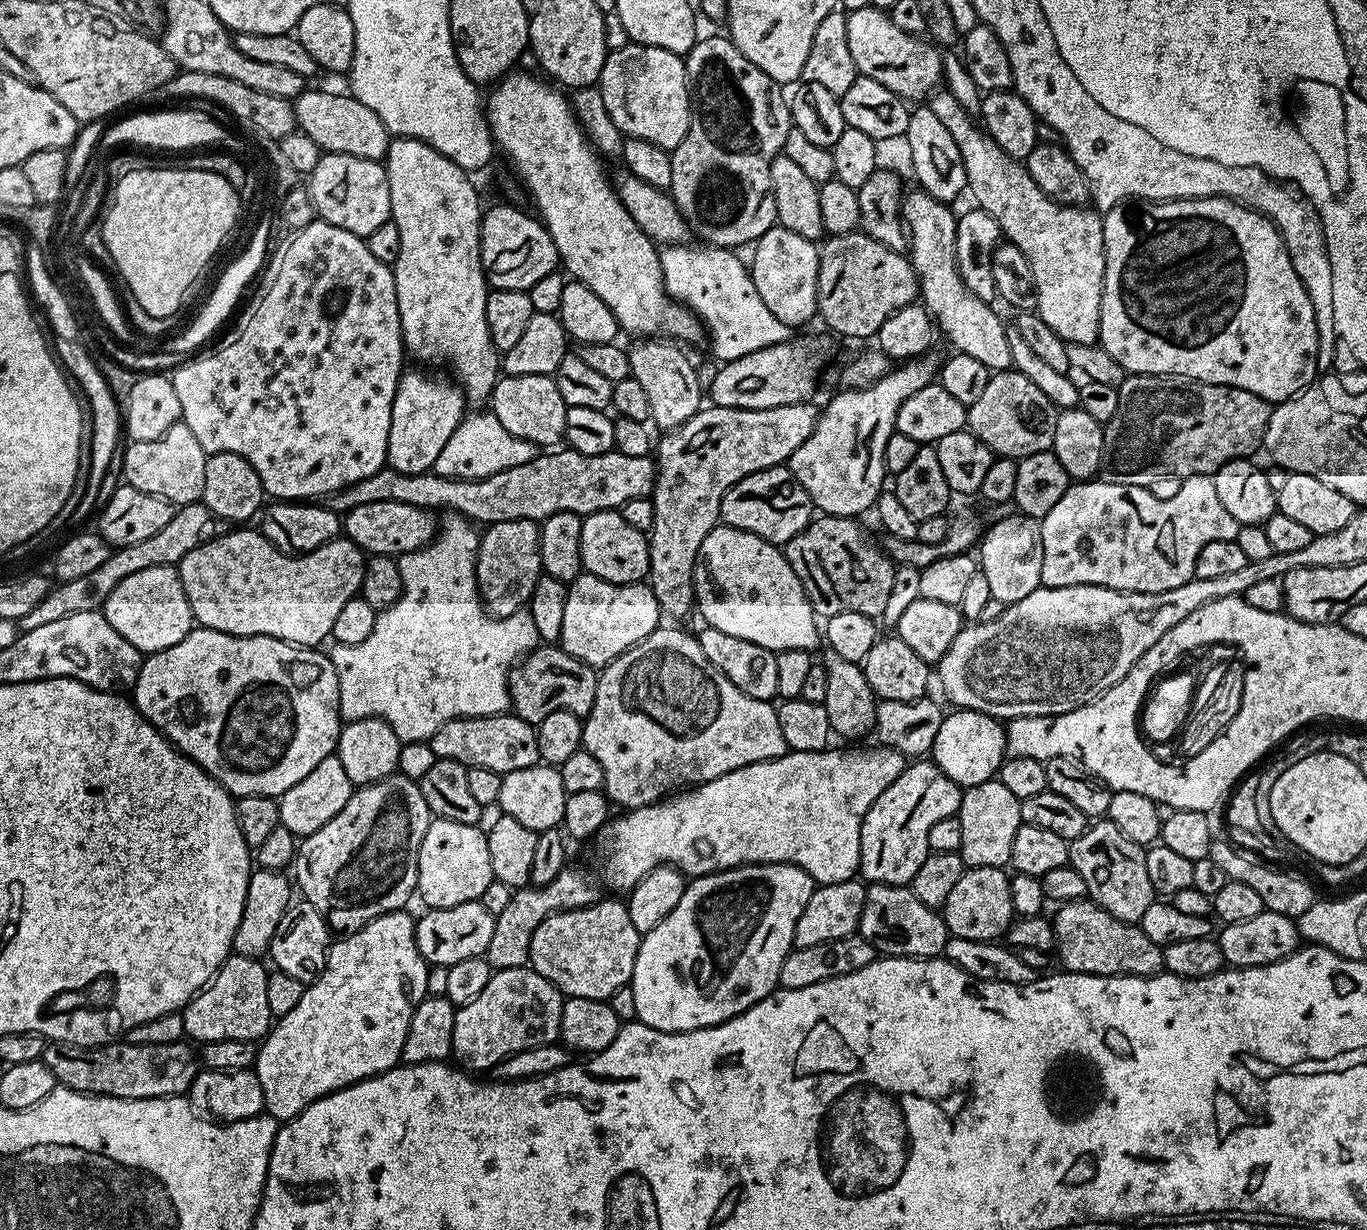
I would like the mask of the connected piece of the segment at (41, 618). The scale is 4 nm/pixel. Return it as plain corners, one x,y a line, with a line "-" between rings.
203,502
181,504
177,507
174,518
170,518
170,522
163,530
158,530
158,534
145,538
142,542
134,542
134,546
113,550
110,558
106,558
106,562
102,562
102,566
98,566
98,570
93,570
91,574
73,580
61,580
55,586
49,587
46,598
42,598
42,602
38,602
34,610
30,610
20,619
19,631
34,630
58,618
66,618
66,614
86,614
103,609
106,598
110,598
114,586
118,586
122,578
130,578
130,574
138,574
138,570
150,570
154,566
179,565
182,557
190,550
217,534
229,531
229,528
229,521
214,519

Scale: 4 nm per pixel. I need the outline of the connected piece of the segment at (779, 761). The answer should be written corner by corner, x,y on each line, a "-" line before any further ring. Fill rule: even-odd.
875,746
876,748
844,748
841,752
832,752
825,750
821,752
796,752
787,751
783,756
758,762
750,766
742,766
730,774
722,774
722,778
714,778
705,784
695,785
691,790
681,790
667,798
657,800
654,804
647,804
641,808
634,808
625,811
624,816
609,819
608,823
602,829
604,836
604,848
608,853
604,856
604,880
603,883
609,884
612,888
621,888
624,894
632,891
632,887
644,877
650,870
661,866
671,866
679,868
685,877
695,878
698,876
709,876
711,872
724,872
727,868
741,868
744,864
793,864
806,874
817,884
837,884
853,879
860,870
860,835
862,834
862,822
870,810
870,806
902,774
906,766
906,757
898,750

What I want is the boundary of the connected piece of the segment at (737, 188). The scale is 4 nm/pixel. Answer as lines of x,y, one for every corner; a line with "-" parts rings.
727,35
697,39
684,60
684,69
688,75
692,117
686,138
682,138
680,145
670,152
670,195
687,220
689,229
695,235
697,232
705,245
736,250
739,244
751,245
759,240
766,230
777,223
770,166
773,158
783,153
786,134
790,134
794,127
792,109
786,96
780,93
783,91
776,81
758,70
758,66
754,66
754,62
750,62
750,58
746,58
746,54
742,54
742,50
738,50
738,46
734,46

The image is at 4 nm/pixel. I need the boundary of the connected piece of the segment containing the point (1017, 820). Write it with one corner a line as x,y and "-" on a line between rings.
999,778
982,782
961,795
958,815
962,822
962,842
959,854
968,868
1004,868
1009,863
1014,836
1022,825
1020,801
1002,786

